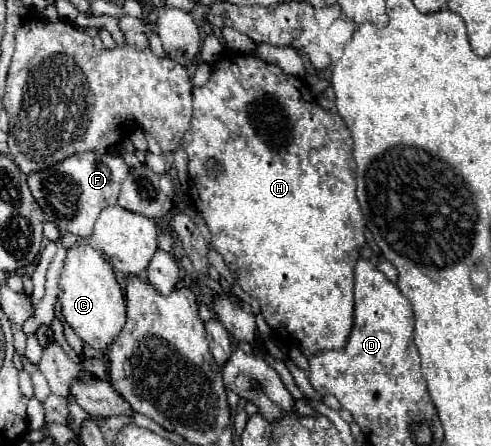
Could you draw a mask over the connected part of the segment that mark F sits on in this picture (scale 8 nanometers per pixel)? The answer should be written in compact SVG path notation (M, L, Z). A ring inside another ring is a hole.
M87 151L87 153L75 153L53 167L27 175L27 183L29 183L31 195L43 209L47 221L55 223L61 231L67 231L79 237L89 237L93 233L93 225L99 213L105 207L111 207L117 203L117 195L119 195L121 183L127 177L127 171L129 167L121 157L115 157L111 153Z

